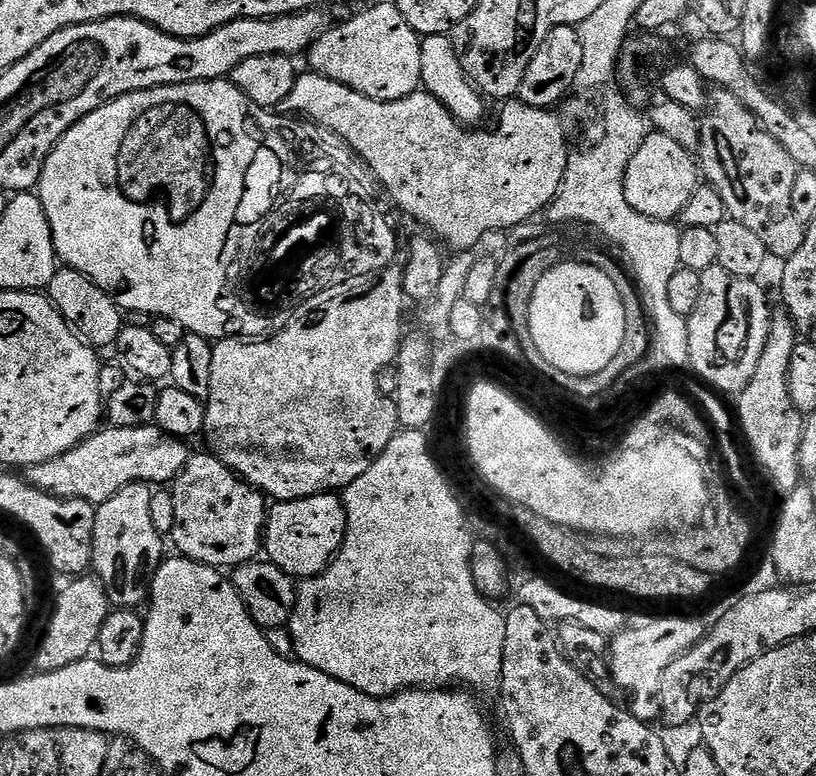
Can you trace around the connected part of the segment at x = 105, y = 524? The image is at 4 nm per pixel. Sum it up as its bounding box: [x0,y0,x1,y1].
[90,482,166,608]

